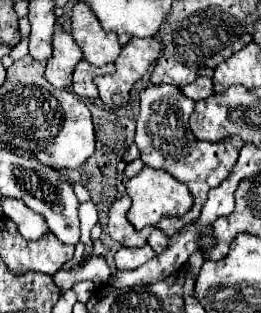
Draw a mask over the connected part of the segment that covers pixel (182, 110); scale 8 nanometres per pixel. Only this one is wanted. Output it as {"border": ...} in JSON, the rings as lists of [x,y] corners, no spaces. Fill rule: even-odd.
{"border":[[[161,84],[145,88],[141,92],[141,112],[137,118],[135,144],[141,152],[141,160],[147,166],[167,170],[173,178],[189,186],[195,202],[205,204],[207,192],[219,186],[231,174],[243,142],[239,136],[215,144],[197,140],[189,130],[189,114],[193,112],[193,106],[195,102],[183,96],[177,86]]]}

